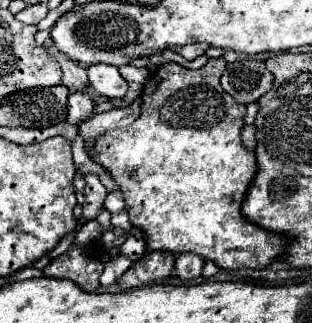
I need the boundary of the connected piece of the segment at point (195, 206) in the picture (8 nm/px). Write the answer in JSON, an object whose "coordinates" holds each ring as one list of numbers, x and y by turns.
{"coordinates":[[212,58,200,70,188,70,176,62,162,64,156,68,156,80,150,78,144,84,140,116,130,126,98,136,94,146,86,148,86,152,110,172,122,192,128,194,128,208,134,208,134,226,142,230,148,250,166,250,174,254,194,252,202,256,202,260,212,260,216,266,232,270,262,268,284,252,282,246,286,238,250,224,240,214,240,202,256,174,256,160,254,152,246,150,240,140,246,106,232,100,220,86,224,68,224,58]]}

